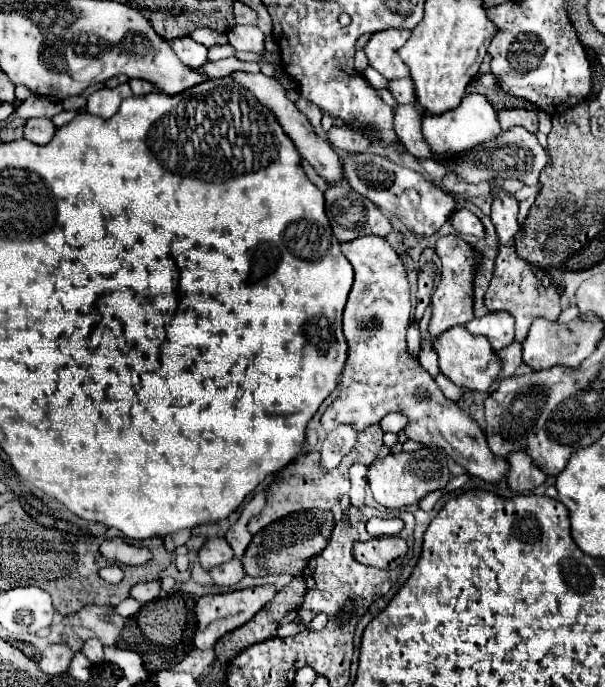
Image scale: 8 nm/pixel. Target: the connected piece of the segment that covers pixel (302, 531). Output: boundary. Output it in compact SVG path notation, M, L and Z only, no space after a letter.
M309 509L291 513L283 519L277 519L275 523L267 525L259 533L253 535L253 541L249 543L245 555L243 555L243 567L245 573L251 577L261 577L269 573L289 573L289 575L301 575L307 561L321 553L325 549L331 533L333 533L335 521L333 513L325 509Z

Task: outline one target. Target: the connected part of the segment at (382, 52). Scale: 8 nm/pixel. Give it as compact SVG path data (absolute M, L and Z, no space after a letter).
M387 29L375 33L371 41L365 45L369 65L375 67L387 79L409 77L409 69L405 69L405 63L397 53L397 49L403 47L409 37L411 31L407 29Z

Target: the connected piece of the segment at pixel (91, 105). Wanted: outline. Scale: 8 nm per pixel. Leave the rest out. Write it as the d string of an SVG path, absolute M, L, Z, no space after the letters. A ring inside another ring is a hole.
M115 87L115 89L99 89L95 93L91 93L91 97L87 99L87 113L91 115L99 115L99 117L113 117L121 105L121 101L125 99L121 87Z

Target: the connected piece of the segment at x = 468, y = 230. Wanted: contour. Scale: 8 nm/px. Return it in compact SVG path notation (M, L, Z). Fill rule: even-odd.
M469 209L455 211L451 215L451 223L457 229L457 233L461 233L461 235L475 235L477 239L485 239L485 227L483 227L483 223Z

